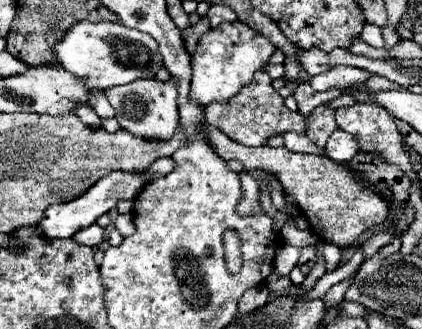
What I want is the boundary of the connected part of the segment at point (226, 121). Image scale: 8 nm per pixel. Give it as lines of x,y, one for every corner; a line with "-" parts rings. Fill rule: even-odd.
256,71
252,83
248,87
244,87
244,91
240,91
240,95
236,95
236,99
230,99
228,103
210,103
208,107
204,107
204,115
206,115
206,123
208,125
220,129
232,141
240,141
242,145
250,145
250,147
264,145
272,135
284,135
288,131
294,131
294,133
300,133
300,135
306,133
306,117
300,115
300,113
292,113
284,105
284,99
272,87
272,79
270,79
270,75
266,71

